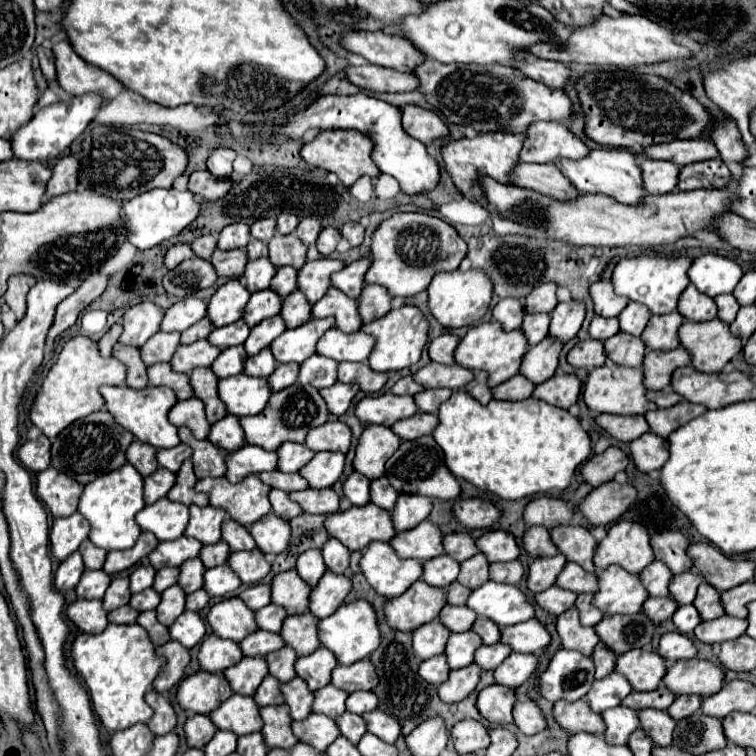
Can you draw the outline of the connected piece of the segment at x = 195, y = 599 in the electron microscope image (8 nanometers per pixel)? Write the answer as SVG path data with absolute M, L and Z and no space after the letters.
M199 589L197 593L187 595L185 609L187 609L187 611L201 611L201 609L207 607L207 603L209 603L209 595L207 595L203 589Z

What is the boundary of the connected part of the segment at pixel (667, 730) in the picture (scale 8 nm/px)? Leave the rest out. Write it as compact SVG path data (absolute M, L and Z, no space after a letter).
M643 709L643 711L637 711L637 715L641 721L641 729L643 731L647 729L647 735L653 739L655 745L659 747L671 745L675 721L669 717L669 713L657 711L657 709Z

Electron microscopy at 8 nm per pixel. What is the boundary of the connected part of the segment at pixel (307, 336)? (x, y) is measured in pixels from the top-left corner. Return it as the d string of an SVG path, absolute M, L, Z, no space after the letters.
M333 317L325 319L309 319L305 325L287 329L281 333L271 345L271 353L279 363L303 363L307 357L315 353L315 345L319 337L333 327Z

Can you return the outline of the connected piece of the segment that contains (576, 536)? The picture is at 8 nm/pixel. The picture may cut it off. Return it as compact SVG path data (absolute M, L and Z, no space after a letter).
M573 525L555 527L551 529L551 541L567 557L567 561L581 565L589 573L595 571L593 555L597 549L597 541L589 533L589 529L573 527Z

